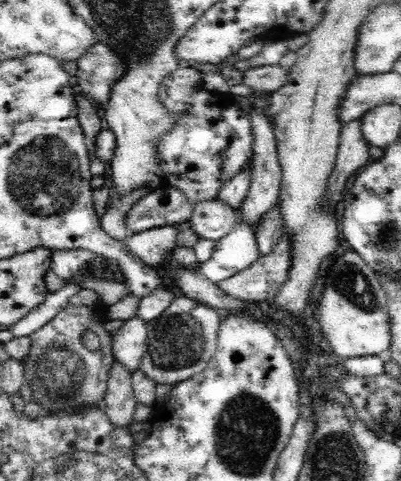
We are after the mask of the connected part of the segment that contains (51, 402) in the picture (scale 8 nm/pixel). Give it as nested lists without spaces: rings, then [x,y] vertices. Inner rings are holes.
[[[67,302],[55,318],[29,336],[29,354],[21,359],[24,364],[23,384],[30,386],[30,400],[38,402],[42,412],[50,414],[70,408],[103,405],[109,367],[114,361],[112,337],[102,326],[102,322],[107,321],[101,321],[99,317],[99,314],[107,312],[107,308],[109,305],[103,302],[95,308],[74,306]],[[89,330],[99,336],[100,348],[97,351],[89,351],[81,343],[81,335]]]

